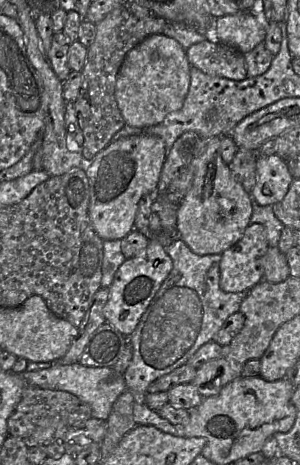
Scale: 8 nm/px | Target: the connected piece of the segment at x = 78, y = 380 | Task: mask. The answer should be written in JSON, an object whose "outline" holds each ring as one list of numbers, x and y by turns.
{"outline":[[80,363,54,365,50,368,25,371,21,373,29,385,43,389,62,390,77,396,80,401,89,405,92,418,107,420,116,399,128,390,124,374,115,372,112,367,91,367]]}

